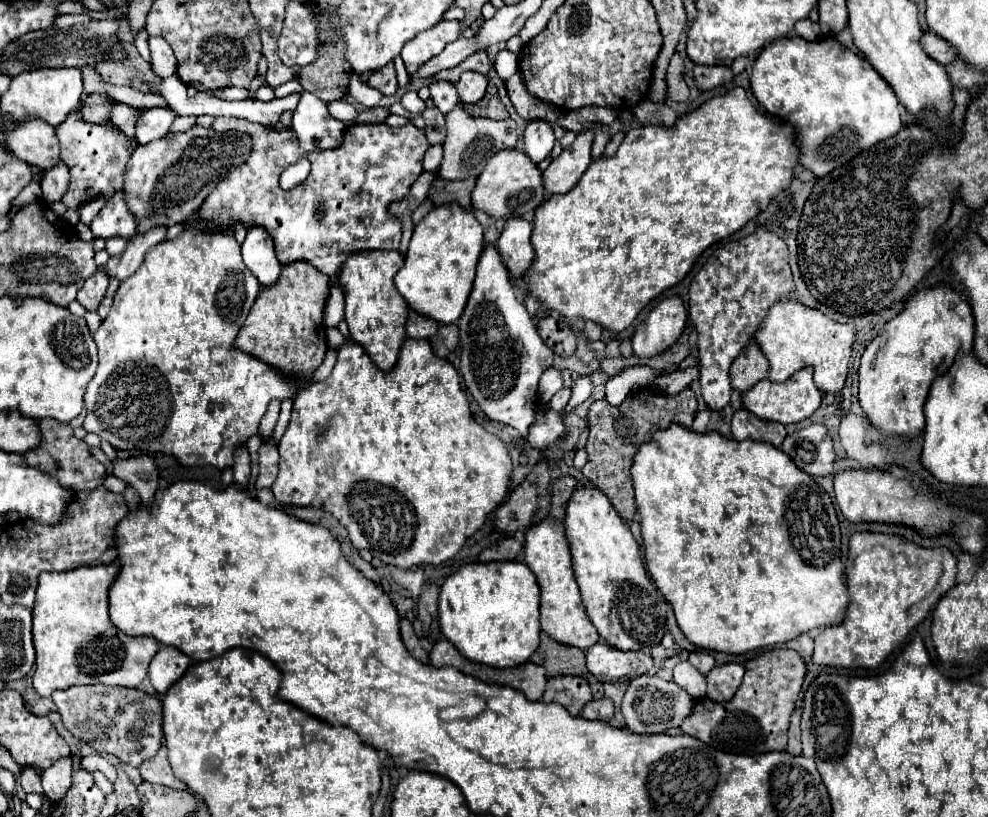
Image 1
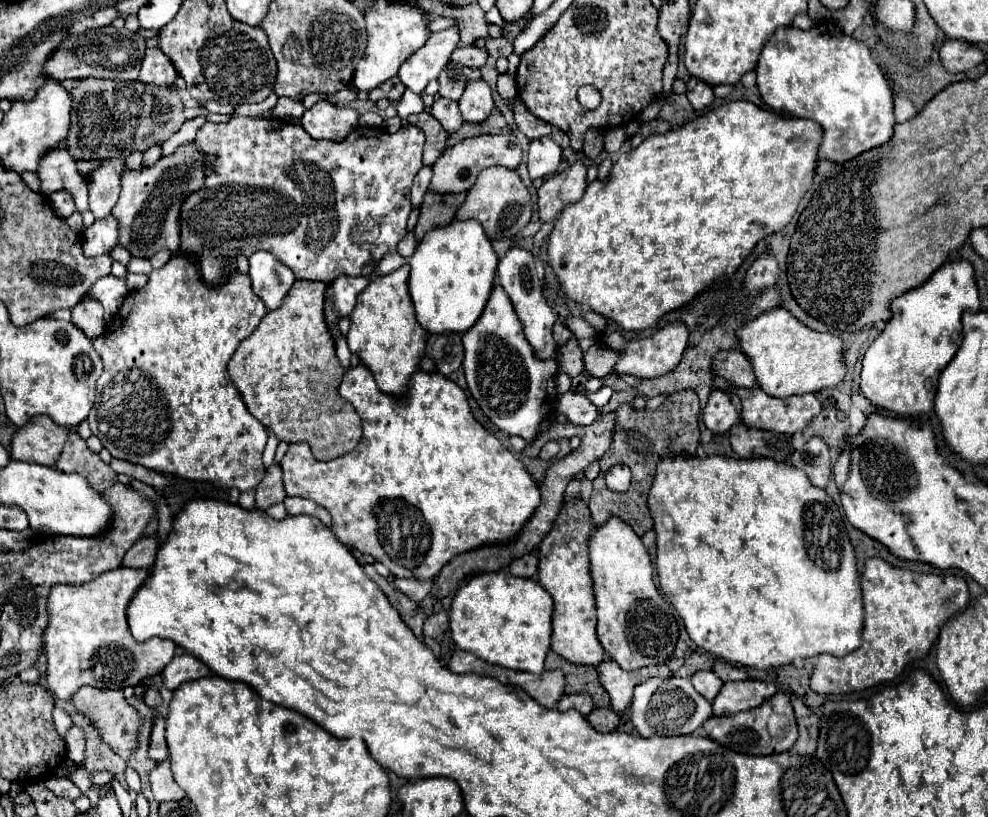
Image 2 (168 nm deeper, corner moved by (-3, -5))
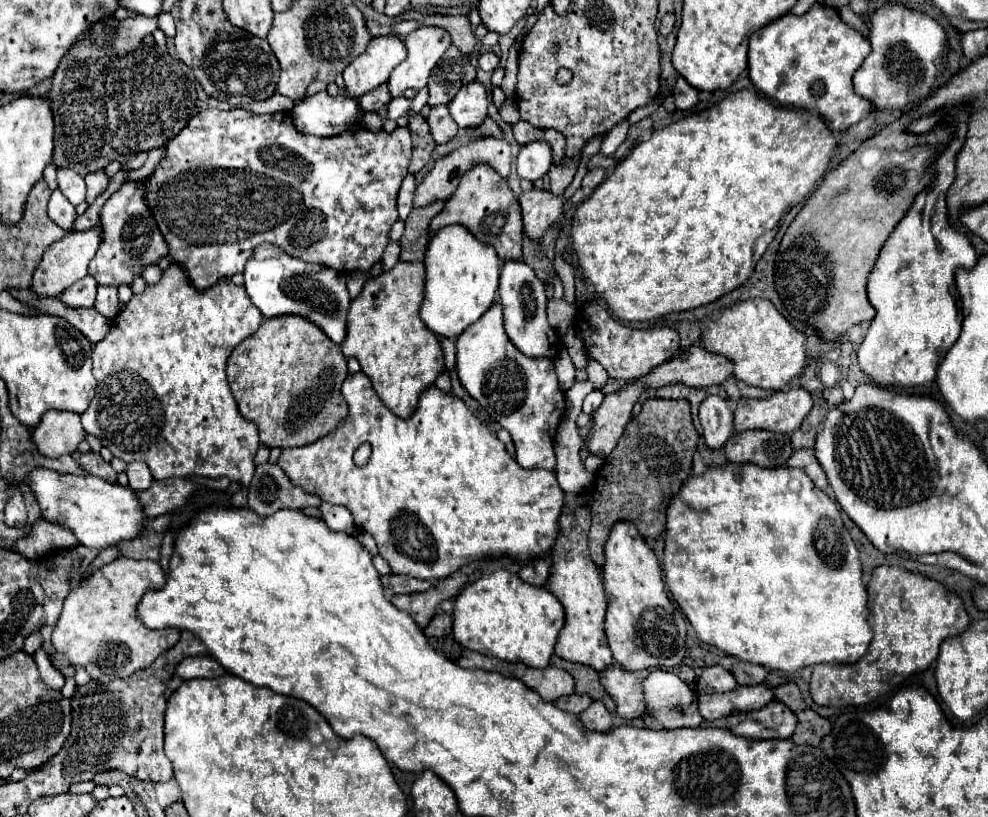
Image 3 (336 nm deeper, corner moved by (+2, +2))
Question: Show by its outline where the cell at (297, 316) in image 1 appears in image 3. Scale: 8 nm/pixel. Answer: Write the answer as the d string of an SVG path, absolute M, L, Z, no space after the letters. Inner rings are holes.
M278 316L264 320L256 334L234 348L228 358L226 374L240 414L258 426L260 442L270 450L312 444L330 434L348 414L346 400L340 392L342 382L348 378L346 358L338 344L328 340L322 330L300 316Z

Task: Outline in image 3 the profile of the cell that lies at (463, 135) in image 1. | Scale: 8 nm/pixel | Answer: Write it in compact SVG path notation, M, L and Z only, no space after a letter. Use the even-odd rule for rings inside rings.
M482 138L476 142L470 142L466 146L460 146L458 150L454 150L452 154L448 154L446 158L438 160L434 164L434 168L430 170L430 174L422 180L422 184L416 188L416 196L414 196L414 208L422 208L428 206L436 200L448 200L454 190L458 188L464 172L476 164L488 164L492 170L496 170L502 178L506 178L510 174L510 164L512 164L512 156L510 156L510 146L504 138L496 140L496 138Z

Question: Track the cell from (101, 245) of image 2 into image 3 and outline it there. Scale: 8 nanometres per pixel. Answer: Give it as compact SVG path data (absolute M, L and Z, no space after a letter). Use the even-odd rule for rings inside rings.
M92 228L88 232L68 232L62 240L54 242L42 256L40 264L34 270L34 280L32 280L32 292L36 296L60 296L68 286L74 282L82 280L88 274L88 264L94 258L98 246L102 240L102 228Z

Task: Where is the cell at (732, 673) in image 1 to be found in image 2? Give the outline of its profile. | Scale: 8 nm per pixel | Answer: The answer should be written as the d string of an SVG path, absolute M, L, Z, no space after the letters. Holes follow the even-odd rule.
M727 681L721 693L713 699L713 715L733 715L751 707L757 707L777 691L775 683L765 681Z

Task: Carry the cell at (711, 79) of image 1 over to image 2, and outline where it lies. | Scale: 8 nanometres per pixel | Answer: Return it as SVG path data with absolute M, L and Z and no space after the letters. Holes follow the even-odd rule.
M691 77L689 83L687 83L687 97L689 97L691 105L693 105L697 111L701 111L703 107L711 105L713 99L715 99L713 87L711 87L709 83L701 81L701 79L695 79L695 77Z

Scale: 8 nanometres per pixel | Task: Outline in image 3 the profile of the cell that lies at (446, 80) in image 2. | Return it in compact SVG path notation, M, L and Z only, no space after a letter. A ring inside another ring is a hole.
M450 46L430 74L428 106L432 108L432 106L440 106L440 104L448 104L456 96L460 86L464 86L472 80L476 80L474 66L470 64L470 60L466 56L462 56L458 52L456 46Z

